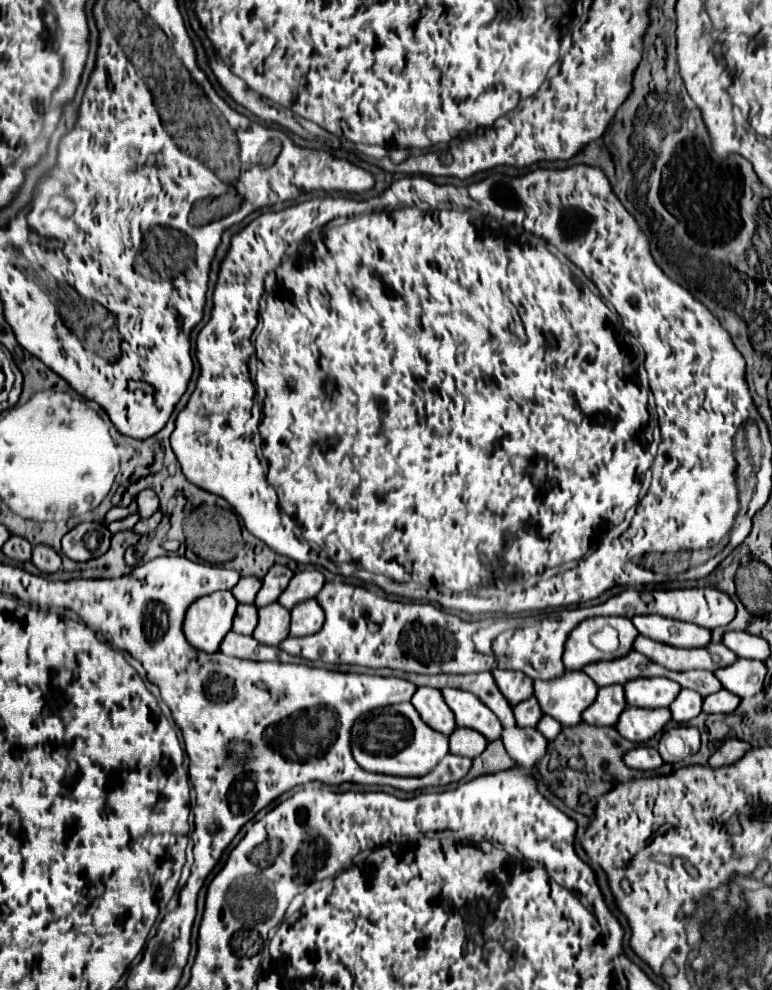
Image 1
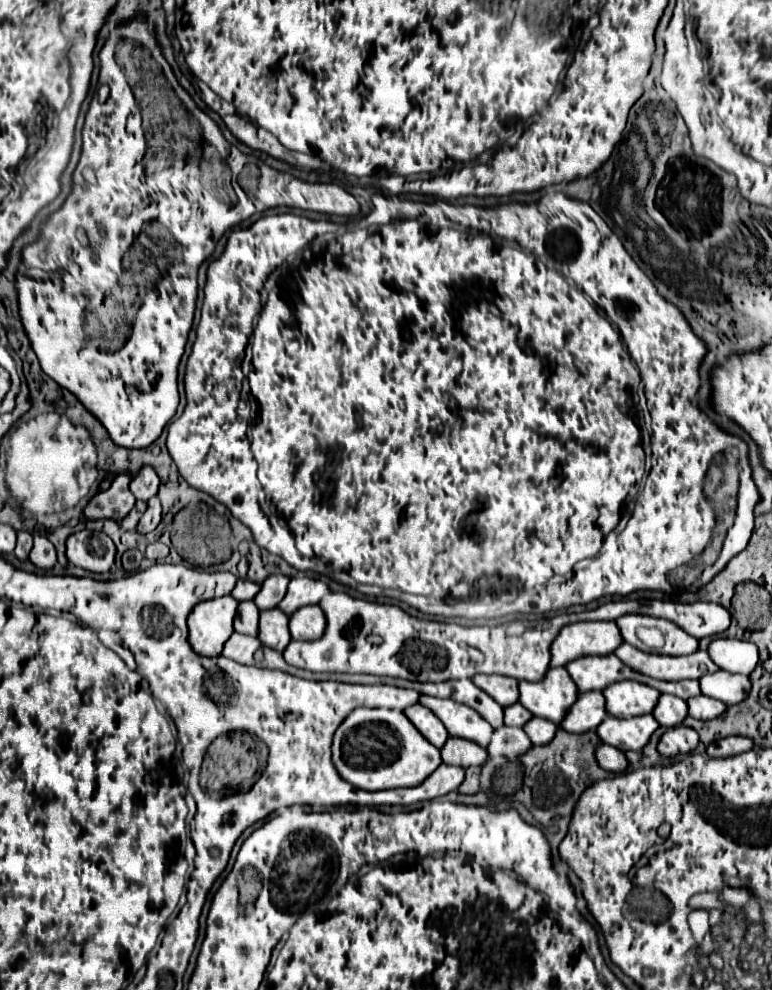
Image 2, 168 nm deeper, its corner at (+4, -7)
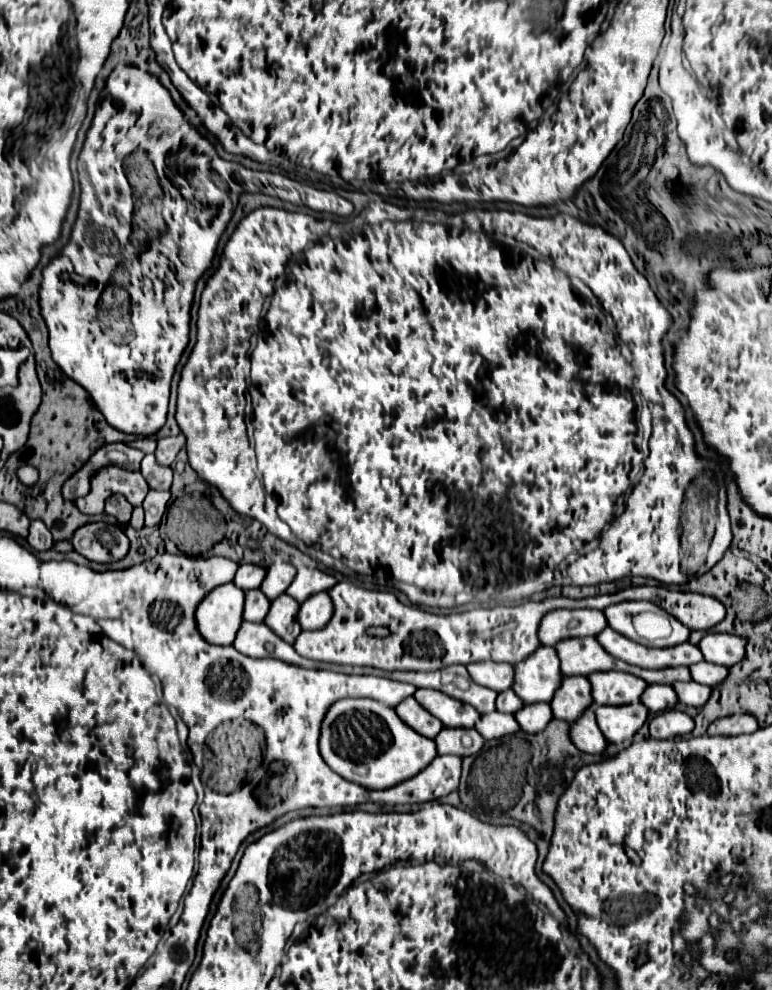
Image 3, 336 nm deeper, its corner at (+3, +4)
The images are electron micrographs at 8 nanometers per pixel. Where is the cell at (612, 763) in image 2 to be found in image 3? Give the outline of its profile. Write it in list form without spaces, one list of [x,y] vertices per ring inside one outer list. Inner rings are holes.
[[[591,708],[591,712],[587,712],[587,716],[583,716],[583,720],[577,720],[571,726],[571,740],[575,740],[575,746],[581,752],[587,752],[587,754],[603,754],[605,752],[607,740],[603,736],[603,732],[599,730],[599,726],[595,724],[593,708]]]

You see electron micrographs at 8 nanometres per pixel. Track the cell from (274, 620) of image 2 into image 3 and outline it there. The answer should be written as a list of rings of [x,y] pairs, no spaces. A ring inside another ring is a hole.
[[[281,594],[279,598],[275,598],[271,602],[271,608],[269,608],[267,616],[265,616],[265,624],[279,638],[283,638],[285,642],[293,644],[293,640],[301,632],[301,626],[297,622],[297,610],[299,610],[299,604],[291,596]]]

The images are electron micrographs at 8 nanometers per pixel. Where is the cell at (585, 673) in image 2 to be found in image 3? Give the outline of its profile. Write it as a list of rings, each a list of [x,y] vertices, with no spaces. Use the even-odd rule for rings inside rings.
[[[595,638],[561,640],[555,646],[565,676],[589,676],[615,666],[615,658]]]

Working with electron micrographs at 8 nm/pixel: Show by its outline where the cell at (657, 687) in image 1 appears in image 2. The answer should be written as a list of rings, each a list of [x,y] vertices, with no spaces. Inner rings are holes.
[[[636,681],[612,683],[602,689],[602,695],[606,699],[606,713],[612,717],[638,717],[652,713],[660,697],[656,689]]]

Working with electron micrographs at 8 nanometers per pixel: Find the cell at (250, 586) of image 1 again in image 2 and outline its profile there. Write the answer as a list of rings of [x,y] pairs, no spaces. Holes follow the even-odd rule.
[[[238,579],[236,587],[232,589],[232,597],[236,601],[248,601],[248,599],[254,599],[258,591],[260,591],[260,585],[258,583],[248,581],[248,579]]]

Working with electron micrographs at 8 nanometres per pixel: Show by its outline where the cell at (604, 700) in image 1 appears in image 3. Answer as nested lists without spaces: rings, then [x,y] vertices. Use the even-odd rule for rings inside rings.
[[[565,676],[551,700],[553,716],[565,722],[579,720],[593,706],[591,682],[585,676]]]

